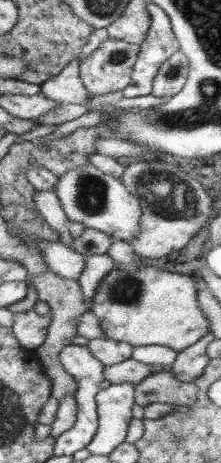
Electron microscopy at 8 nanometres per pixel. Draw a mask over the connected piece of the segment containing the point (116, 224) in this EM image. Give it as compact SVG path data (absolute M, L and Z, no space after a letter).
M91 164L77 166L60 176L52 191L56 193L71 227L98 230L125 243L140 231L141 206L138 198L126 190L120 179Z

